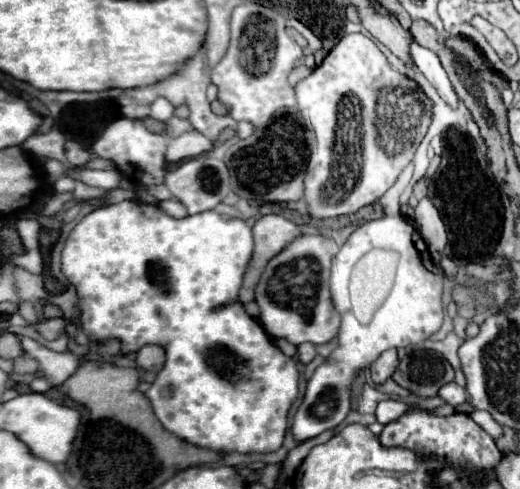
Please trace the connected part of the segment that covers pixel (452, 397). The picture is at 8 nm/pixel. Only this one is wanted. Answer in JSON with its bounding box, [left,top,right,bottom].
[438,383,466,407]

